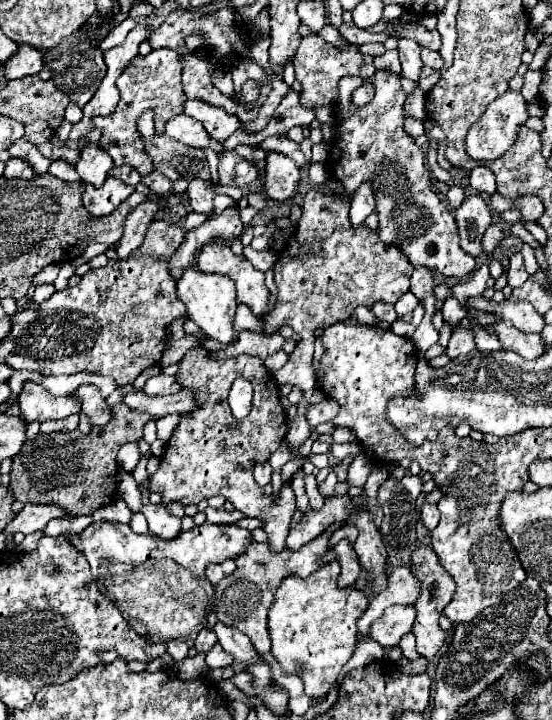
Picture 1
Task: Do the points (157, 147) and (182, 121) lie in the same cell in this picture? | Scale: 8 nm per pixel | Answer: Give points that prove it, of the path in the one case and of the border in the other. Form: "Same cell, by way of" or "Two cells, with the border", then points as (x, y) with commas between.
Two cells, with the border (165, 134), (189, 147), (204, 150)

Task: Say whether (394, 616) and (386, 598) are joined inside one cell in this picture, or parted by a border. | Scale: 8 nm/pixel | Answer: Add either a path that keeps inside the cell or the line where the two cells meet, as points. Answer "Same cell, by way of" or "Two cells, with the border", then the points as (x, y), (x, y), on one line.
Two cells, with the border (370, 637), (371, 627), (380, 618), (382, 618), (383, 613), (385, 612), (385, 609), (387, 609), (387, 607), (392, 607), (393, 605), (415, 606)

